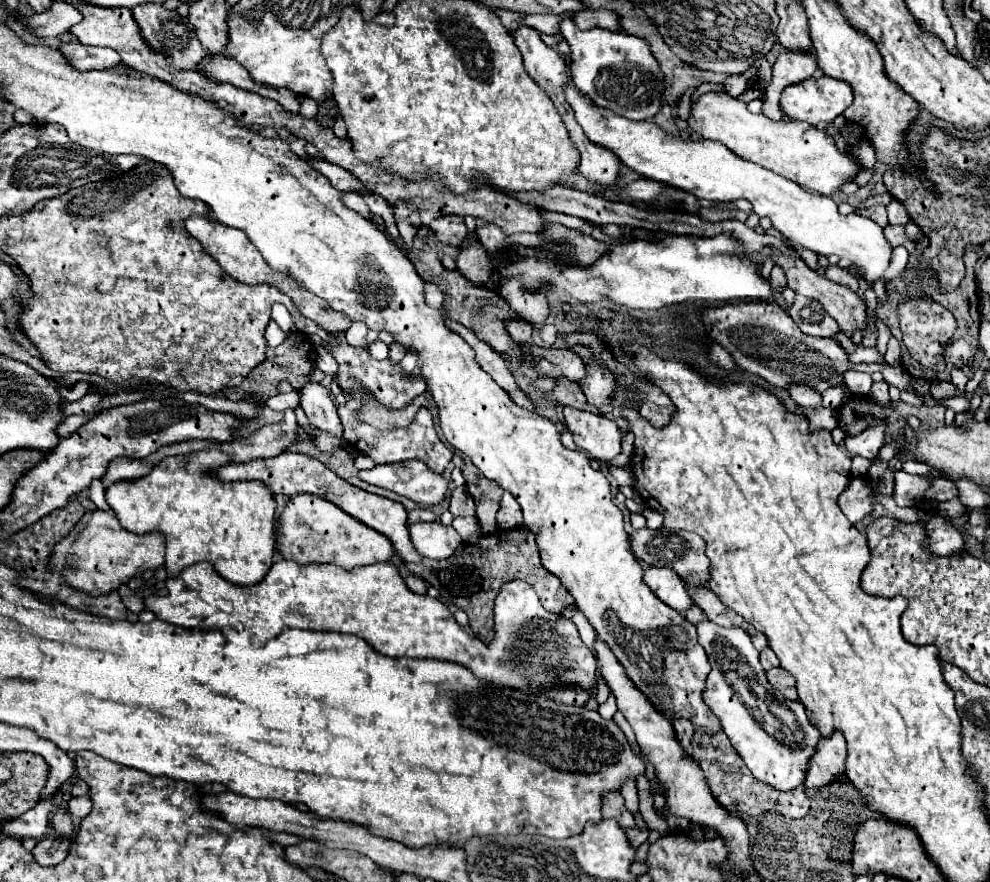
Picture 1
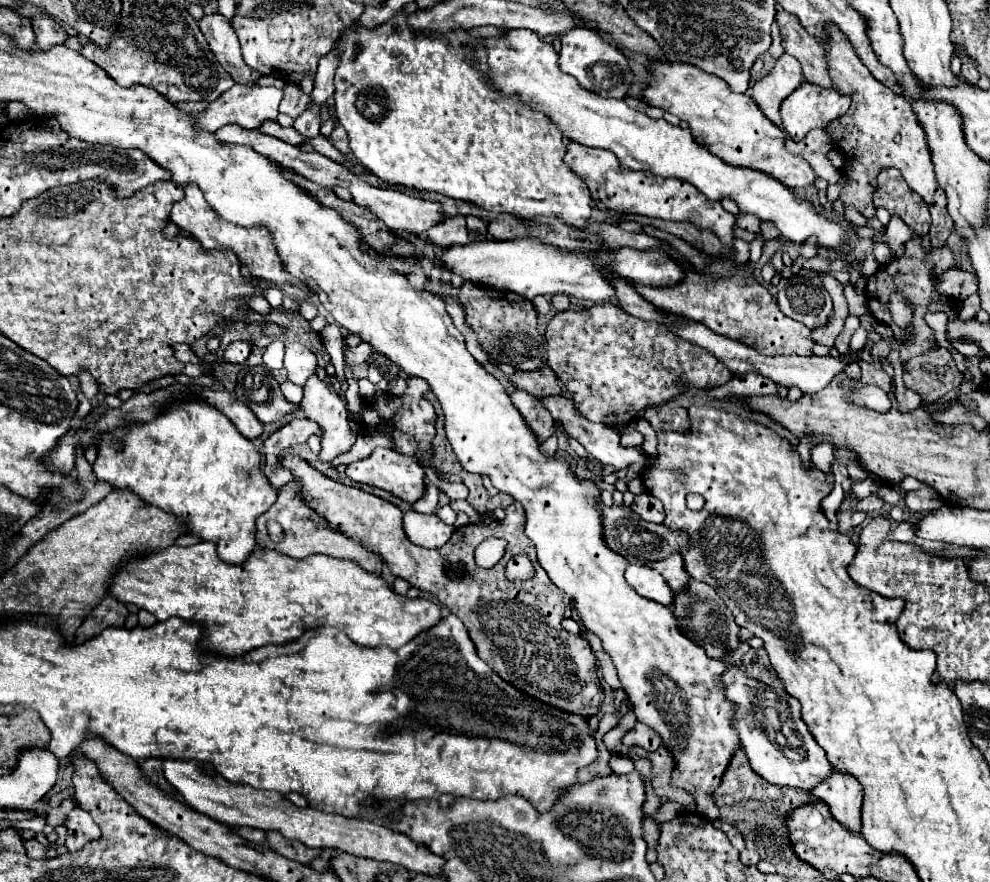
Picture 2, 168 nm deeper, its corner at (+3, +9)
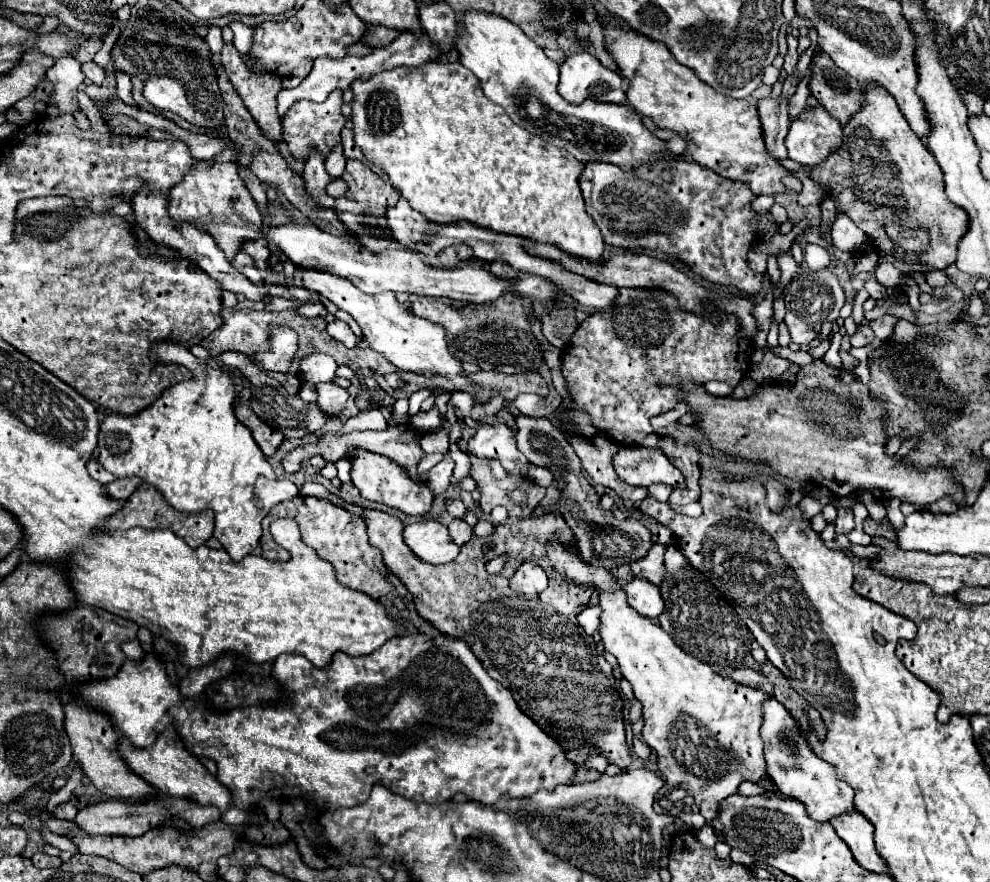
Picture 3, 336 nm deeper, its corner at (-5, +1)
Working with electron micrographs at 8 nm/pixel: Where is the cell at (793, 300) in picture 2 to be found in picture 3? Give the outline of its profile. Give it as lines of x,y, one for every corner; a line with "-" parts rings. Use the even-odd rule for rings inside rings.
824,270
800,272
800,276
796,276
786,286
786,318
784,318
784,322
788,324
792,342
796,342
800,346
808,346
808,344
816,342
816,338
820,336
822,324
834,322
838,318
838,312
844,302
846,302
844,290
832,272
824,272

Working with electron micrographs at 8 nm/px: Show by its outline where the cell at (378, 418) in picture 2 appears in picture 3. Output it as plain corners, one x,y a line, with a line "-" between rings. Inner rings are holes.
432,406
428,412
418,412
416,416
410,416
410,426
416,432
430,432
440,426
440,412
436,406

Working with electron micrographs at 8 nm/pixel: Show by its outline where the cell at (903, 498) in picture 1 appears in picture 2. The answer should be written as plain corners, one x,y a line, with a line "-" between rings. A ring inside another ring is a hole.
872,494
872,496
868,496
868,498
858,500
852,510
854,510
854,512
866,512
866,514
878,514
878,512
882,510
882,506
884,506
884,502
882,502
876,494

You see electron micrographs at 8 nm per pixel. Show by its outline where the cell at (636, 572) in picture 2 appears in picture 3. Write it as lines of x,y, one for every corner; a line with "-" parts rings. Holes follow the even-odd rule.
634,578
626,584
628,602
634,610
638,610
642,616
658,618
664,612
664,600
660,596
658,586
644,578

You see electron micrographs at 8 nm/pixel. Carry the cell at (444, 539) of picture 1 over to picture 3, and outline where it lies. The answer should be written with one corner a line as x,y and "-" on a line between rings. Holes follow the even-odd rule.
438,520
414,522
404,528
404,542
428,564
446,564
454,560
460,548
448,536
448,528

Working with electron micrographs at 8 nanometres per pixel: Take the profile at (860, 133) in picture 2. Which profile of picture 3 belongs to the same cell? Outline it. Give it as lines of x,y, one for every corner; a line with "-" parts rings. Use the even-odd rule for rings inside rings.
864,86
860,110
844,126
842,146
812,172
812,180
826,186
836,200
836,208
846,212
884,254
894,254
892,242
884,232
886,220
902,220
930,230
930,248
918,258
904,258
906,262
922,262
930,270
942,270
956,260
956,246
968,228
968,216
946,198
942,170
936,158
908,128
904,114
896,108
896,100
882,88
-
880,206
902,212
874,212

